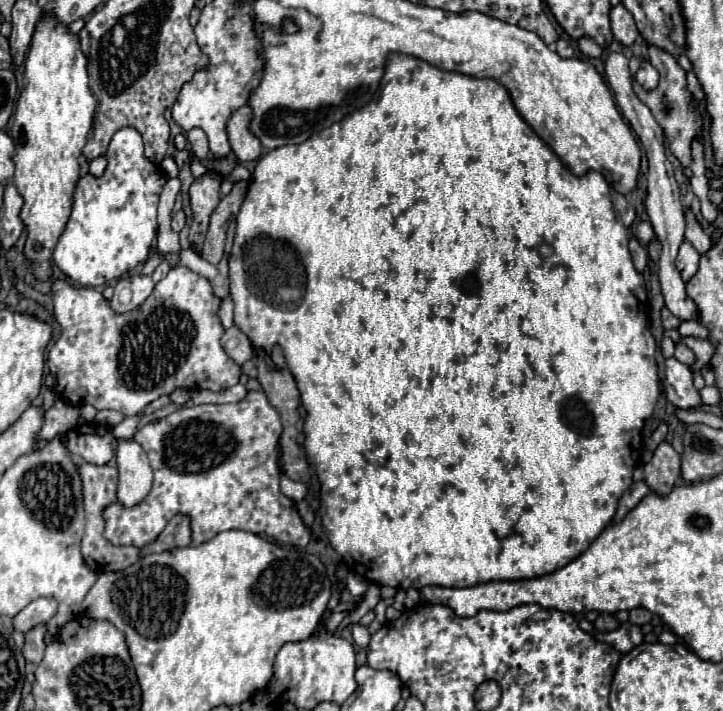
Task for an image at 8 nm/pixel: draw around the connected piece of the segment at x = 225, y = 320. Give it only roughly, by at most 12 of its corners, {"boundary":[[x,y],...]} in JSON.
{"boundary":[[230,298],[222,300],[218,318],[224,328],[232,326],[232,304]]}

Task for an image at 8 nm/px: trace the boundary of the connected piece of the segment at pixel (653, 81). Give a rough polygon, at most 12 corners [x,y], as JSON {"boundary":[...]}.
{"boundary":[[642,62],[636,82],[646,90],[658,86],[658,72],[650,62]]}

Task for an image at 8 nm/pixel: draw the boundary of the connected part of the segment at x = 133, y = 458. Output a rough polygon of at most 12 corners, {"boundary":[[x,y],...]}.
{"boundary":[[118,442],[118,502],[138,506],[152,488],[142,446]]}

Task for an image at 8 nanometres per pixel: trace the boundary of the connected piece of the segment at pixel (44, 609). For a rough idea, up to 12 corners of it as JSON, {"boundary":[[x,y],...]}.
{"boundary":[[36,598],[12,618],[26,632],[46,624],[58,610],[56,598]]}

